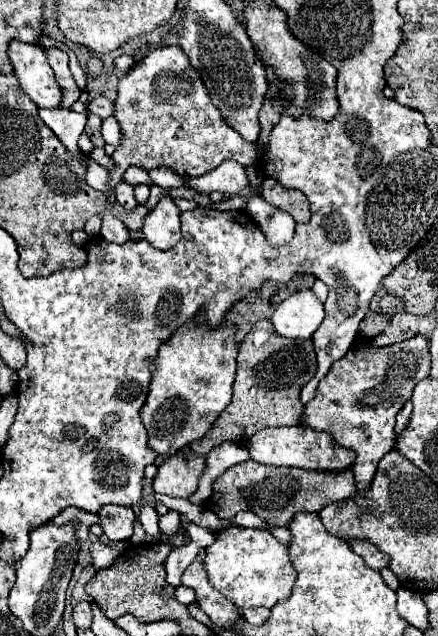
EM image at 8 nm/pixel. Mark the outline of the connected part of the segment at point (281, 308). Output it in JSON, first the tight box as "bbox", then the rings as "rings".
{"bbox":[271,291,323,339],"rings":[[[299,291],[278,305],[271,323],[281,337],[309,339],[323,317],[323,303],[311,291]]]}

